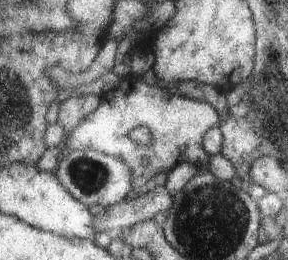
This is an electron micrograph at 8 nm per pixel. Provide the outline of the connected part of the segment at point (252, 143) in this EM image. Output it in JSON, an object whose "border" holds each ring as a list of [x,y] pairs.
{"border":[[[246,115],[241,118],[229,116],[222,118],[220,130],[222,141],[218,155],[238,167],[238,175],[246,181],[245,185],[253,183],[251,167],[263,153],[259,148],[261,139],[252,123]]]}

